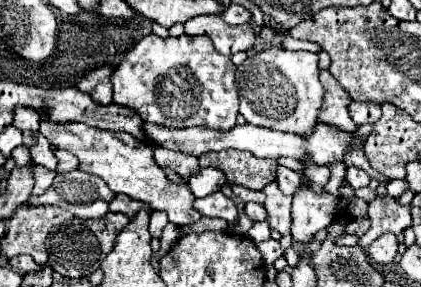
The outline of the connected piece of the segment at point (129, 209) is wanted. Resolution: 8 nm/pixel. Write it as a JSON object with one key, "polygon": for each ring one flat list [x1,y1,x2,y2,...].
{"polygon":[[123,194,115,196,115,200,109,204,109,210,111,210,111,212,121,212,121,214,125,214,129,220,131,220,139,210,143,210,143,208,145,208,143,202,131,200,131,198,123,196]]}

